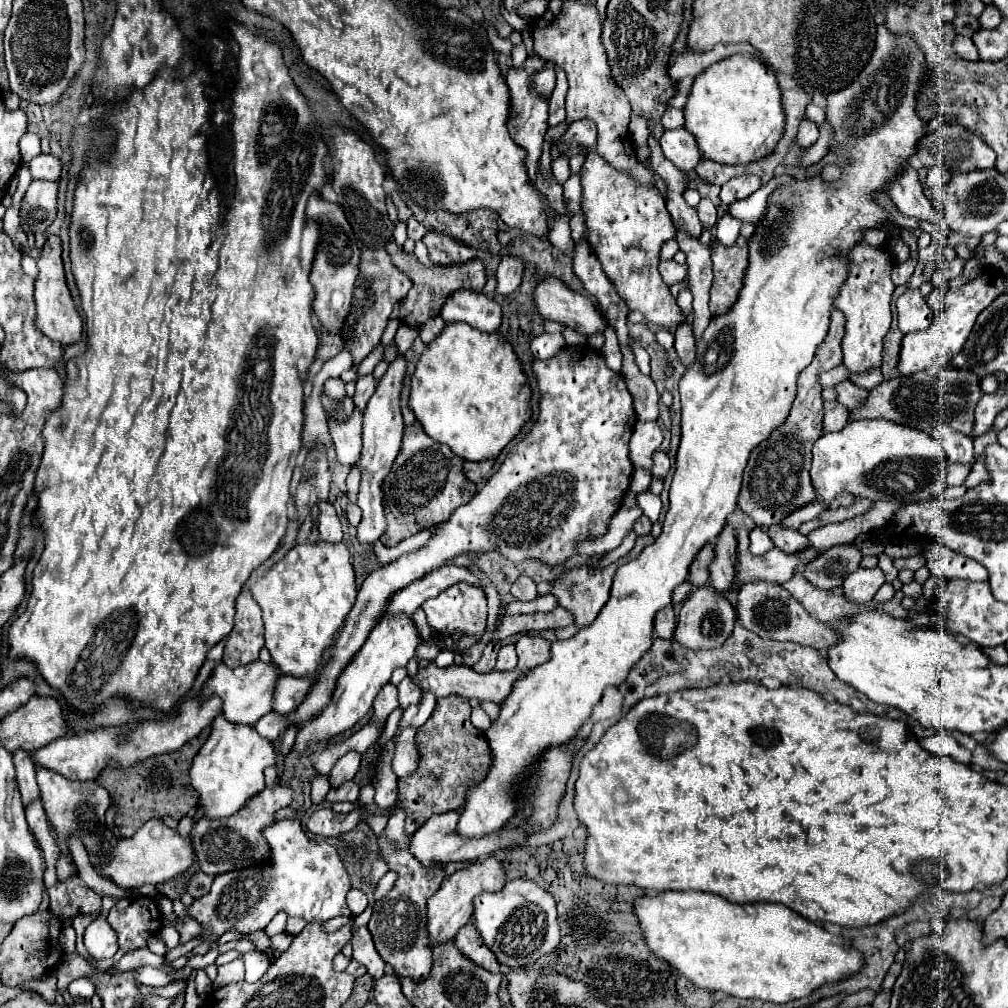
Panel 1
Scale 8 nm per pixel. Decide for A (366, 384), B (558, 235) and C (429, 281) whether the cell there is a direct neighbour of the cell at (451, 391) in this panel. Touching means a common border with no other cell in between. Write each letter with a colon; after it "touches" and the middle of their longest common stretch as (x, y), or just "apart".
A: apart
B: apart
C: touches (454, 292)

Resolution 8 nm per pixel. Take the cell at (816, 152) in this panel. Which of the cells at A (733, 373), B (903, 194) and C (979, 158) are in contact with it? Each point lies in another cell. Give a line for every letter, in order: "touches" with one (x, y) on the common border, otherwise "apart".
A: touches (832, 134)
B: apart
C: apart

